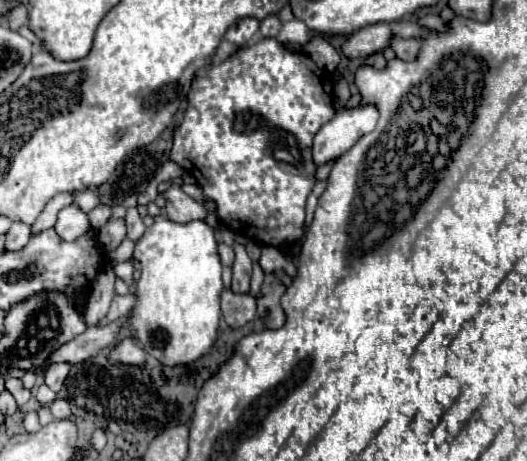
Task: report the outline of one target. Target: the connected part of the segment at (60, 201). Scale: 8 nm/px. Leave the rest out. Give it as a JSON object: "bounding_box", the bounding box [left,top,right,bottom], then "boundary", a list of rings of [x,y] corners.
{"bounding_box":[32,193,72,235],"boundary":[[[66,193],[56,195],[54,199],[50,199],[50,203],[46,203],[44,211],[42,211],[42,213],[38,215],[38,219],[32,223],[32,231],[34,231],[34,235],[40,233],[40,231],[44,231],[44,229],[52,229],[54,223],[56,223],[58,211],[60,211],[62,207],[68,207],[70,203],[72,203],[72,195],[66,195]]]}

